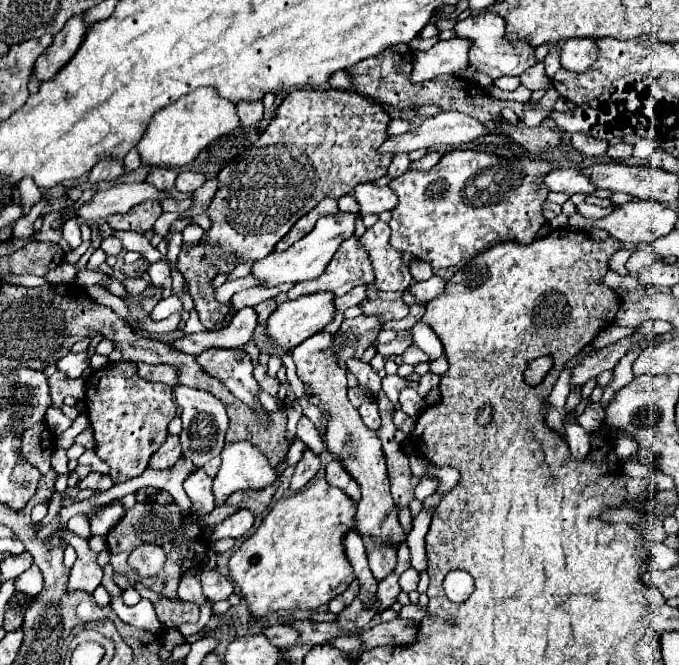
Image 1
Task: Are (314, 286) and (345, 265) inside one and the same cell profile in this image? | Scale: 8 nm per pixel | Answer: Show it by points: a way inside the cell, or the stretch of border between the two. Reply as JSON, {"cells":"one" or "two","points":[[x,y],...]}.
{"cells":"one","points":[[332,278]]}

